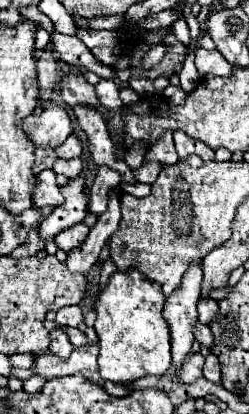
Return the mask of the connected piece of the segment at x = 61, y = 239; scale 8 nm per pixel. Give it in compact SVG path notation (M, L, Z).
M79 223L79 225L73 225L71 229L63 229L63 233L55 237L55 243L63 251L71 251L71 249L77 249L83 243L83 239L87 239L87 233L89 233L89 227L85 223Z

